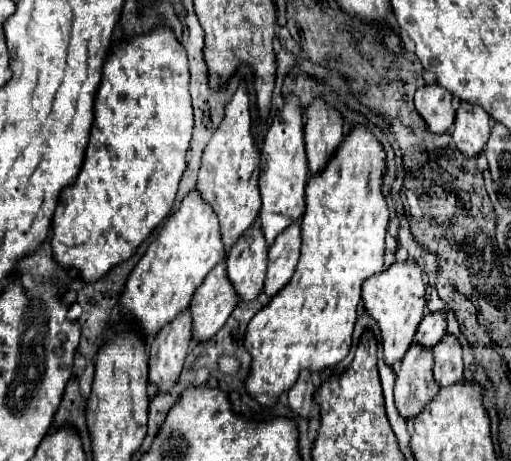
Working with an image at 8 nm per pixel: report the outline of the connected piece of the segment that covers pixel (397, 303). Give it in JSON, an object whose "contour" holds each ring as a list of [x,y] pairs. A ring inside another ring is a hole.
{"contour":[[[408,261],[394,263],[384,273],[366,279],[366,285],[362,287],[362,303],[366,313],[376,321],[380,329],[380,343],[386,365],[396,367],[410,349],[414,331],[418,329],[418,323],[424,317],[424,307],[426,307],[424,295],[426,295],[426,283],[422,279],[422,269]]]}

